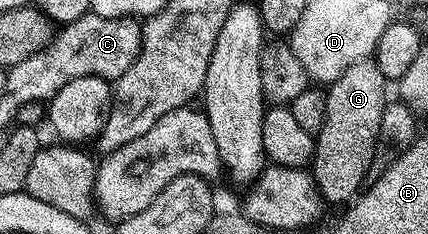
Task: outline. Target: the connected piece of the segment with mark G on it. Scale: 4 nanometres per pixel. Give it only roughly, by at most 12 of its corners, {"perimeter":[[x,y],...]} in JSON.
{"perimeter":[[375,59],[326,88],[310,171],[329,205],[365,187],[386,81]]}

